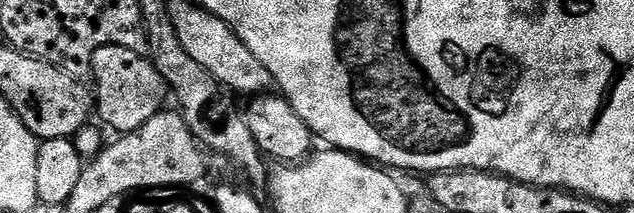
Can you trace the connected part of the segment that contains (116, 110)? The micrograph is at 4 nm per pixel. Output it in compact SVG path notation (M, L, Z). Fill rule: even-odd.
M108 45L99 47L99 51L95 51L91 85L95 90L96 116L101 116L117 135L130 133L143 127L147 119L151 119L166 108L165 80L161 78L159 71L155 71L148 56L135 51L127 51L127 47ZM95 88L97 88L97 93Z

